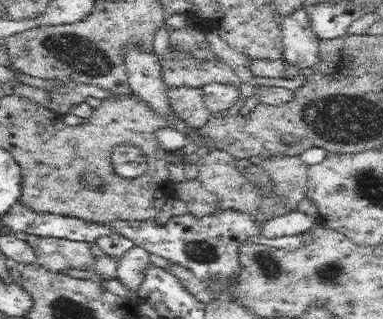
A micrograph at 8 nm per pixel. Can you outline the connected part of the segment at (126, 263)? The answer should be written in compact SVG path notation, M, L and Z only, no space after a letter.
M133 245L125 251L118 261L117 275L118 283L122 285L122 289L130 291L136 295L142 275L139 271L145 266L151 264L149 252L137 245Z

